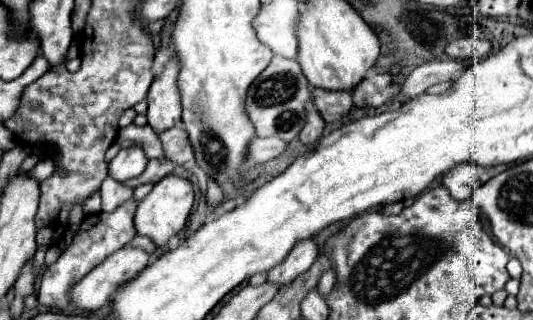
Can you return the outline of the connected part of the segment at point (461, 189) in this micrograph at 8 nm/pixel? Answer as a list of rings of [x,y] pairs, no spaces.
[[[458,165],[448,171],[442,179],[442,185],[450,191],[456,201],[470,201],[474,187],[478,183],[478,167],[476,165]]]

